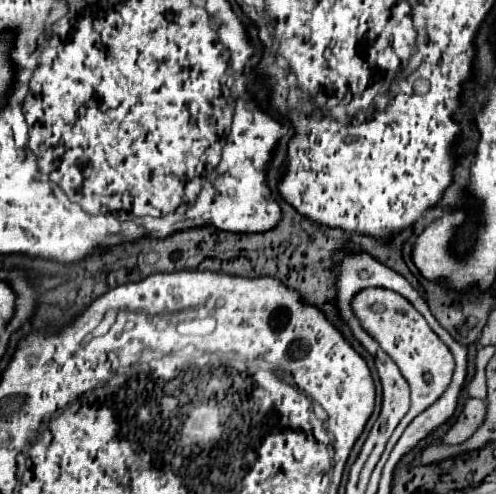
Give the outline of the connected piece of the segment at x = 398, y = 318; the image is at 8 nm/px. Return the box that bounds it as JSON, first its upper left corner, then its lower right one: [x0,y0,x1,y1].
[353,289,453,453]

